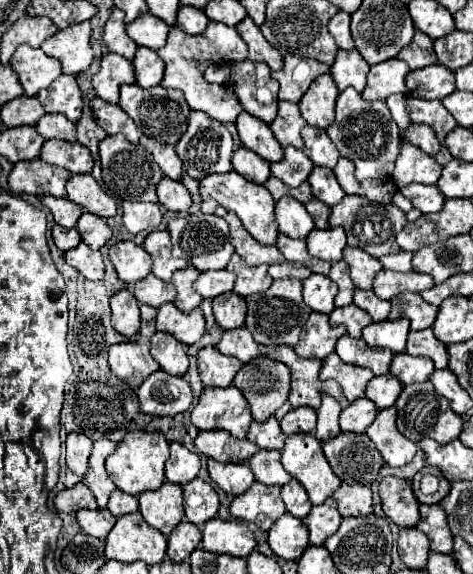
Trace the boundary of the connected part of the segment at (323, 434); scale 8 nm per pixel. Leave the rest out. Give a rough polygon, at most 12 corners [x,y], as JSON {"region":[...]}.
{"region":[[325,396],[317,410],[315,438],[325,442],[339,430],[341,406]]}

